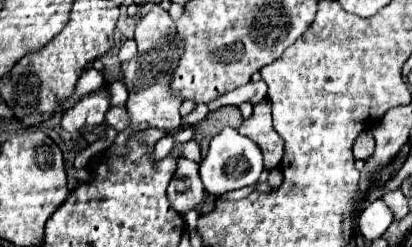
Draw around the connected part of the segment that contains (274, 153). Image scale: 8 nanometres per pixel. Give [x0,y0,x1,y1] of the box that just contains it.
[239,101,283,169]

